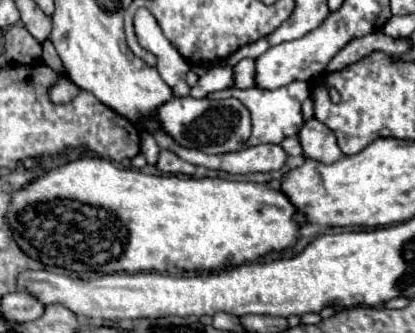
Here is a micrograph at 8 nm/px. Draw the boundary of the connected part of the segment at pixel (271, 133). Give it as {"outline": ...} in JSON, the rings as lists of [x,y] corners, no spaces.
{"outline":[[[294,81],[286,87],[268,91],[268,89],[224,89],[224,91],[216,91],[208,95],[210,99],[228,99],[234,97],[238,101],[242,101],[246,105],[246,109],[252,113],[252,137],[248,139],[248,145],[262,145],[262,143],[280,143],[286,137],[296,137],[300,127],[304,125],[302,119],[302,111],[300,105],[306,97],[310,97],[310,85],[304,81]]]}

